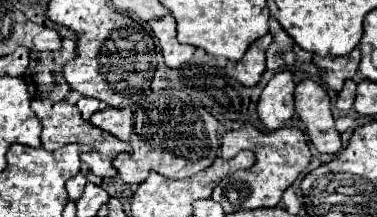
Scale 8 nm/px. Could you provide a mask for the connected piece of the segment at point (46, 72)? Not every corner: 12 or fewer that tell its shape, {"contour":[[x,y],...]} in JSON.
{"contour":[[77,42],[57,52],[31,52],[23,80],[31,98],[65,100],[63,66]]}

